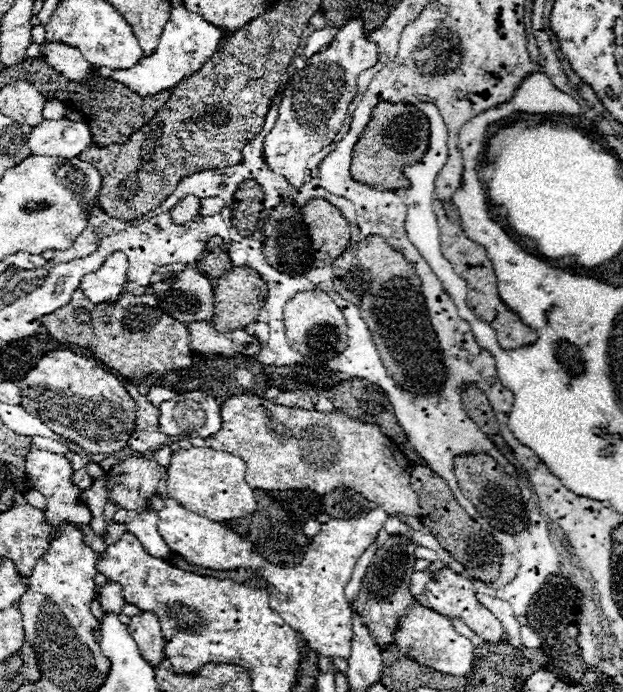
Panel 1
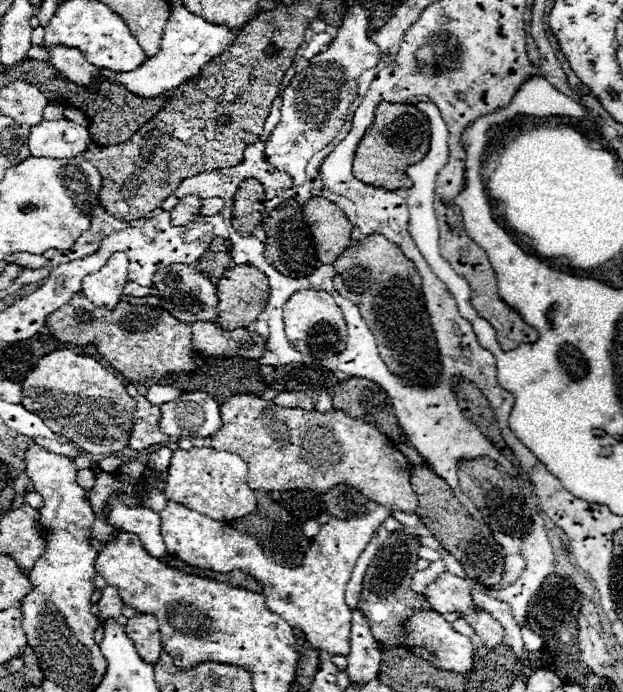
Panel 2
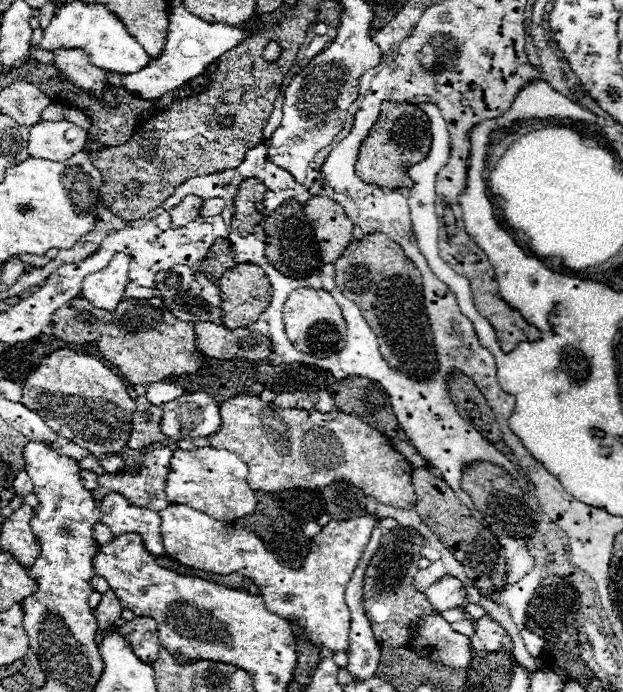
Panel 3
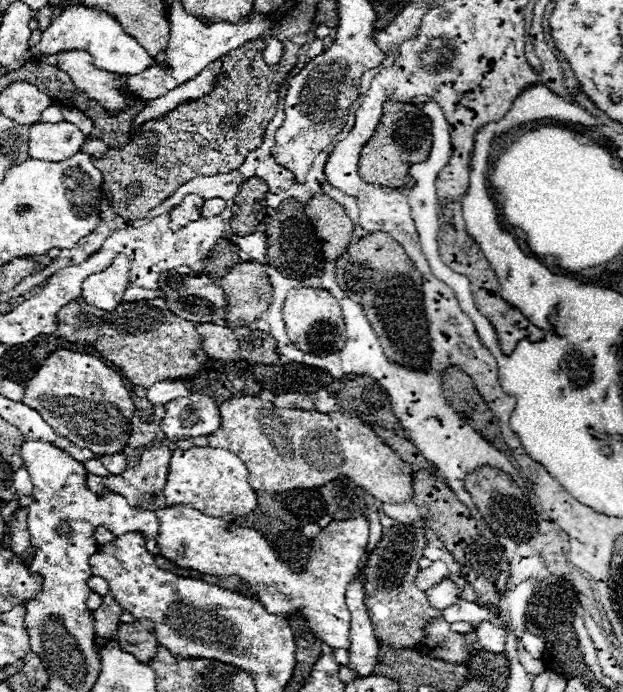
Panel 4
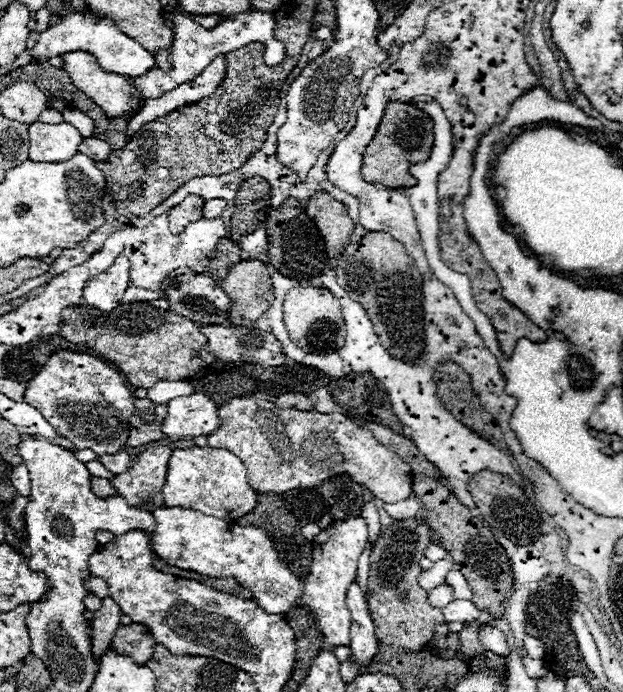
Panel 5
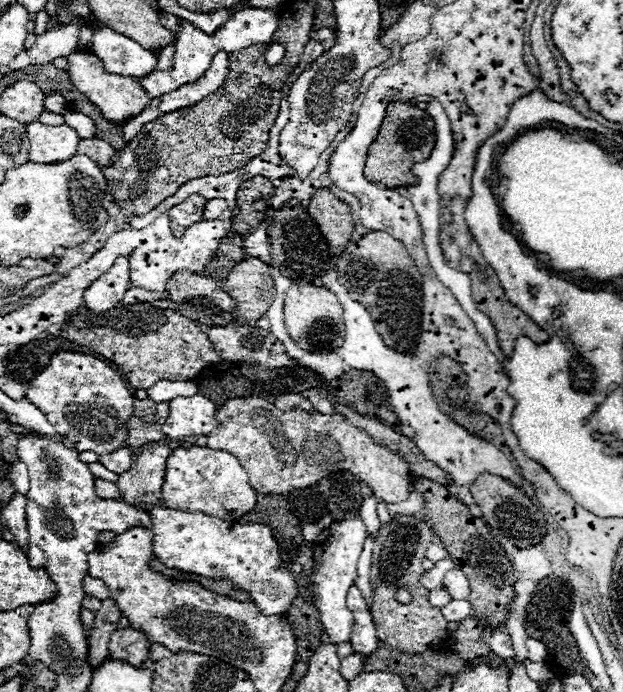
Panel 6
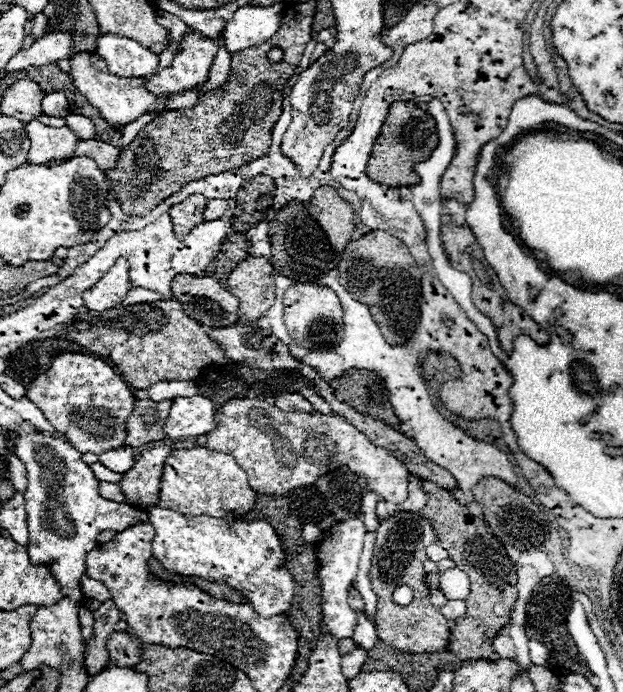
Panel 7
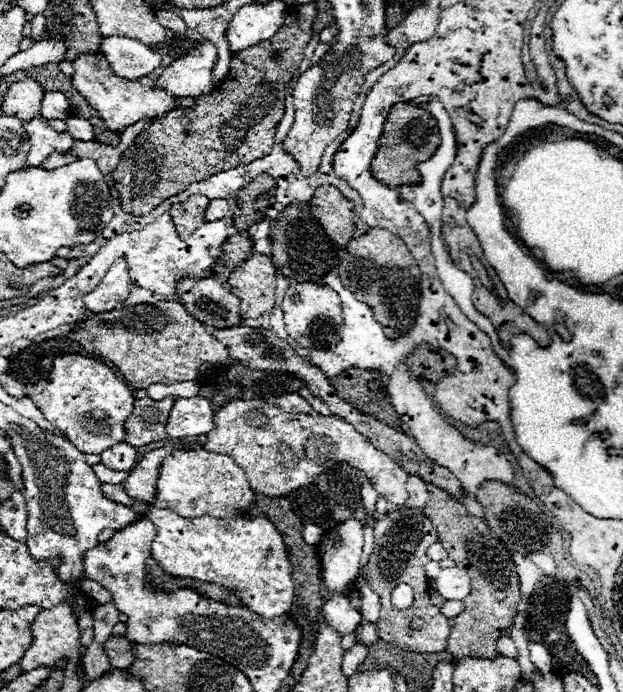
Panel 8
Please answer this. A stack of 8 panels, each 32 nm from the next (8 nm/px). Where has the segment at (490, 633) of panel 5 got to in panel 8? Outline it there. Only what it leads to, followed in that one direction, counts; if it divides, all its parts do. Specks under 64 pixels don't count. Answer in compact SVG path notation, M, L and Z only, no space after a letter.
M502 636L496 640L496 650L500 656L504 658L518 658L518 652L516 652L516 646L514 642L508 638L508 636Z

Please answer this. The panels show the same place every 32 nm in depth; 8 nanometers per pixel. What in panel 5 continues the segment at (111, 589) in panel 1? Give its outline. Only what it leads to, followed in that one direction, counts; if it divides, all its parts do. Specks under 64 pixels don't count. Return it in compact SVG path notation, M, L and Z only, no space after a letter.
M106 596L102 600L102 606L100 610L94 612L94 624L92 624L92 650L96 650L96 658L102 656L102 652L110 646L112 638L114 638L114 632L116 628L120 626L120 616L122 616L122 610L120 606L110 598Z

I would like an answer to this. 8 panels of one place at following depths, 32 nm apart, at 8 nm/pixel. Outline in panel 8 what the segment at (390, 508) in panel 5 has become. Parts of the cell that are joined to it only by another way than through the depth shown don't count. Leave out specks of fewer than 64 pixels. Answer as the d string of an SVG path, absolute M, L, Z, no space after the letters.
M410 476L408 480L408 500L404 502L406 508L424 508L426 502L428 502L428 490L426 490L426 484L420 480L420 478L414 478Z

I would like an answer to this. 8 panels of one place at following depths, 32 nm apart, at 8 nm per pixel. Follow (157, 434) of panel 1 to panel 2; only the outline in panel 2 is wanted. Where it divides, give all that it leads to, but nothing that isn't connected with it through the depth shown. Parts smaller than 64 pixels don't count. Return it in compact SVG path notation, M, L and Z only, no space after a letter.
M134 384L126 386L128 394L136 400L136 418L134 418L134 430L132 436L128 440L128 446L132 450L144 452L150 446L158 446L158 444L166 444L168 436L160 432L158 422L160 422L160 408L150 404L146 400L146 396L140 396L136 392Z

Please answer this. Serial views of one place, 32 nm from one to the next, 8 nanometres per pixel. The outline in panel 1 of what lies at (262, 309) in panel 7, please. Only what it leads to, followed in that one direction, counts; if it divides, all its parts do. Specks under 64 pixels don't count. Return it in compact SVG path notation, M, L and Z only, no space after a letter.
M232 268L230 272L216 278L212 286L214 286L216 304L214 304L214 318L210 322L216 326L216 330L246 328L250 322L256 320L266 296L266 284L264 280L260 280L260 276L254 270Z

